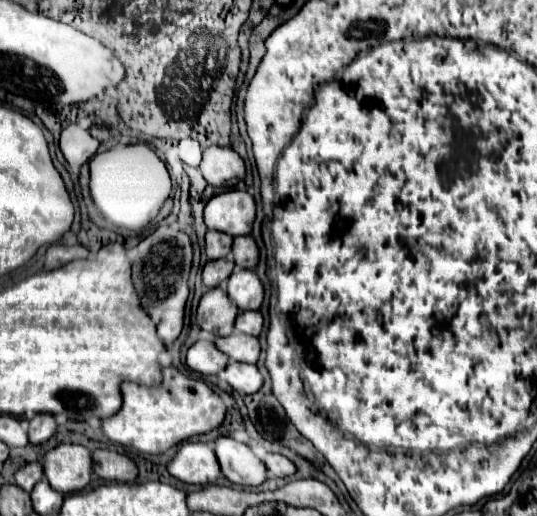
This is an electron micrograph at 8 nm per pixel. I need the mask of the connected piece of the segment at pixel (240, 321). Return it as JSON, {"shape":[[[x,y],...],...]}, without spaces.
{"shape":[[[245,310],[235,320],[235,330],[251,336],[259,336],[261,328],[263,328],[263,314],[259,310]]]}

